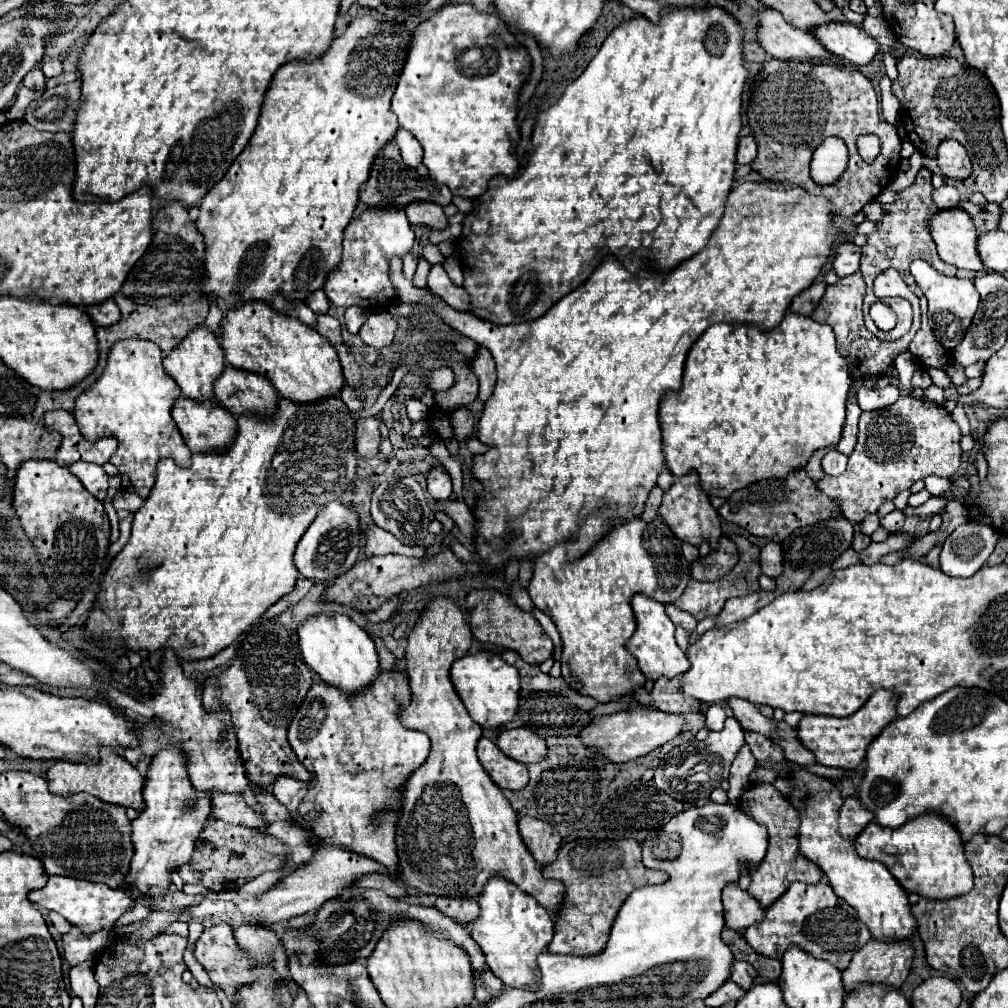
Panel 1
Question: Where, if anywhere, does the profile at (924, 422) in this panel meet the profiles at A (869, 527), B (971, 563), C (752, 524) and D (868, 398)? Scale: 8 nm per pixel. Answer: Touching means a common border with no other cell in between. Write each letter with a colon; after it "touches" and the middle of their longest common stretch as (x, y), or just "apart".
A: touches (866, 516)
B: apart
C: touches (828, 497)
D: touches (883, 407)

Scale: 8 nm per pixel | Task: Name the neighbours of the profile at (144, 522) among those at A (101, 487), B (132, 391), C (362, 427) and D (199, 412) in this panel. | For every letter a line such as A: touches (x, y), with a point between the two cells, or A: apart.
A: apart
B: touches (175, 464)
C: touches (354, 440)
D: touches (224, 450)

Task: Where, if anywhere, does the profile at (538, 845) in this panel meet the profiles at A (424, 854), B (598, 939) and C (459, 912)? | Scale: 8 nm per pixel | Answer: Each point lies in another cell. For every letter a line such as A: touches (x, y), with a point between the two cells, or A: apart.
A: touches (526, 846)
B: touches (556, 857)
C: apart

